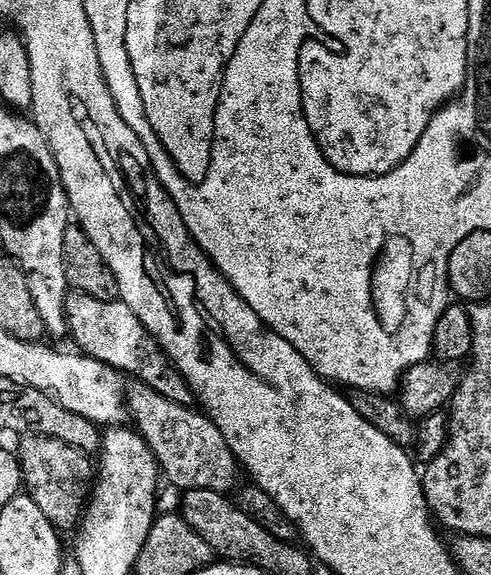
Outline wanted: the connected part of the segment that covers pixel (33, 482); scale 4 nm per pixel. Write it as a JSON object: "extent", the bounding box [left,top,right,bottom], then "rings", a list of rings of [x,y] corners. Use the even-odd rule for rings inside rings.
{"extent":[19,436,94,533],"rings":[[[49,436],[23,437],[19,457],[26,494],[38,505],[38,510],[50,518],[57,530],[71,533],[84,518],[84,509],[94,487],[93,457]]]}

